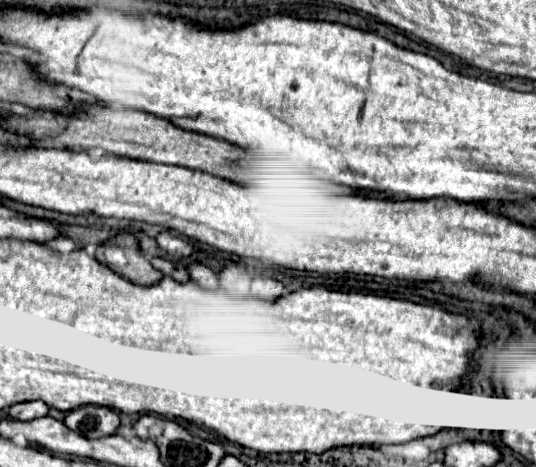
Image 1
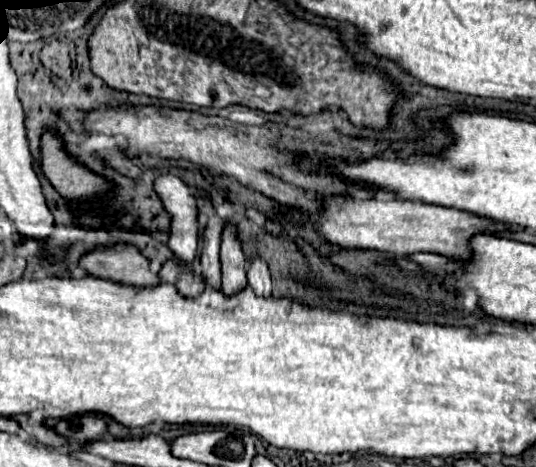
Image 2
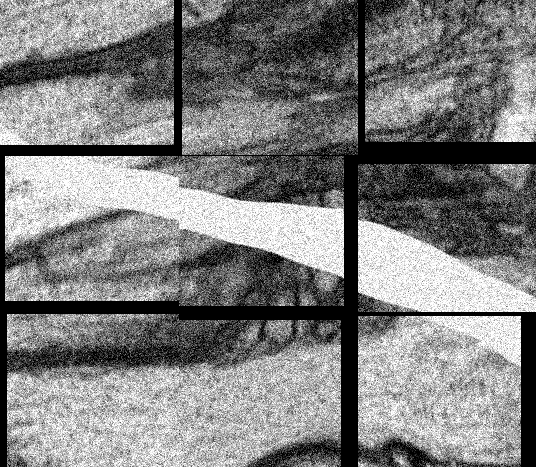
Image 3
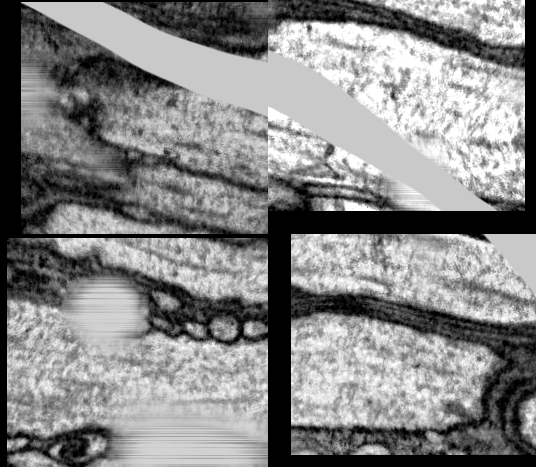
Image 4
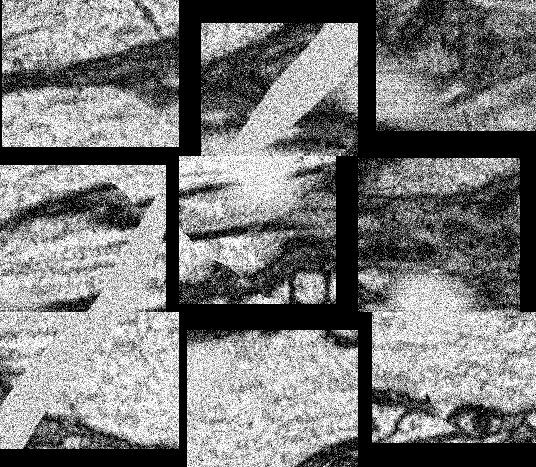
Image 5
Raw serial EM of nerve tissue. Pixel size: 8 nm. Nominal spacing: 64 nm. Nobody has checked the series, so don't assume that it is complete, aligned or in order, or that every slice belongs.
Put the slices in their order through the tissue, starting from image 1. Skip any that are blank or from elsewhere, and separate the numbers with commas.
1, 4, 5, 3, 2

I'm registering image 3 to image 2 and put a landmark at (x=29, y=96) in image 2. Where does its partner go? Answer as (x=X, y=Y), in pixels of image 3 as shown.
(x=521, y=50)

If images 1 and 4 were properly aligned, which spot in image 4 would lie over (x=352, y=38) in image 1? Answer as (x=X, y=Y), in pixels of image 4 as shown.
(x=337, y=26)

